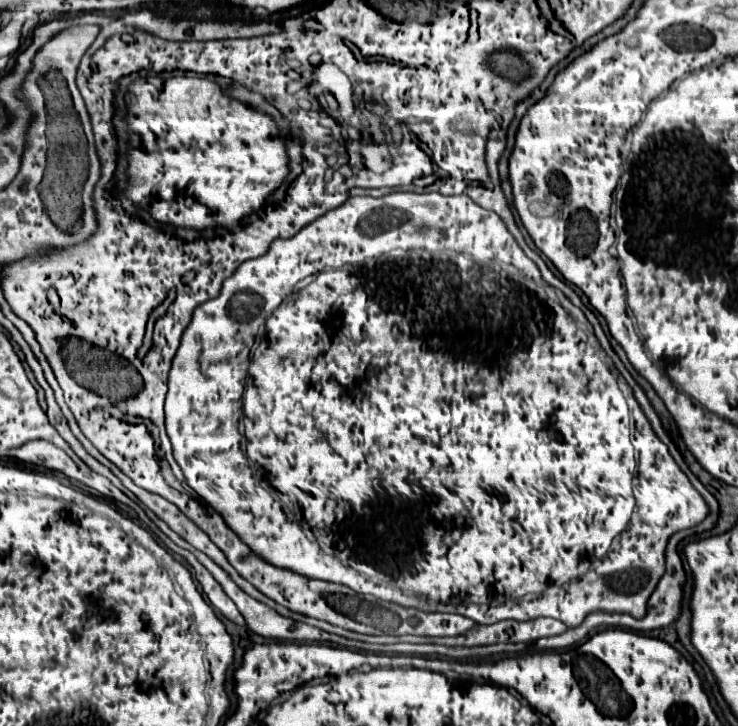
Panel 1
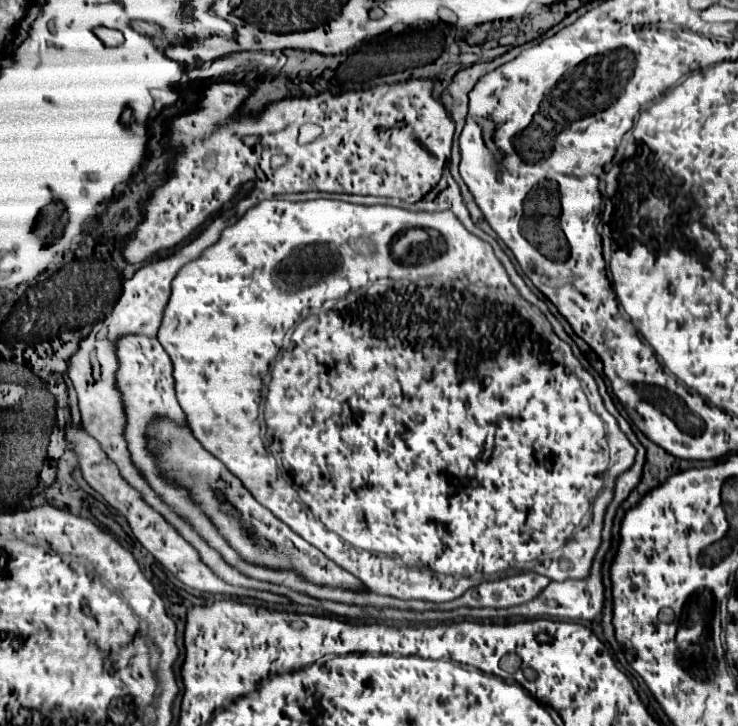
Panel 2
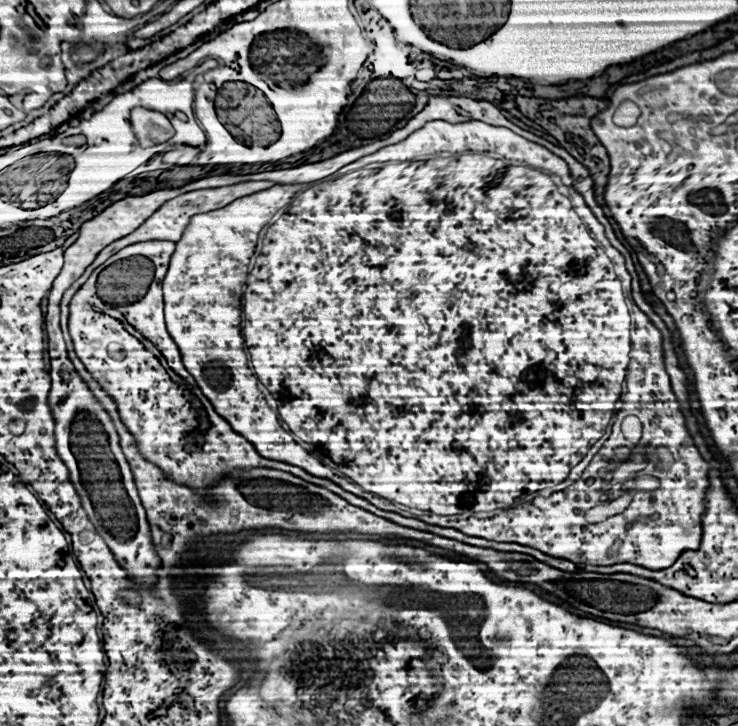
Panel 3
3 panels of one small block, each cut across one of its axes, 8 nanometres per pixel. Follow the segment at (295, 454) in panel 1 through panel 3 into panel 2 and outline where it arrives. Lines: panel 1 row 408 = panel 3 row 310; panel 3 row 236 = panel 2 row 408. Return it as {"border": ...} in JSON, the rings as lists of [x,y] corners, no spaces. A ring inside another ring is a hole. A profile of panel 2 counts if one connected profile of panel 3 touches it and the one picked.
{"border":[[[375,196],[375,197],[381,197],[381,198],[385,198],[385,199],[386,199],[386,203],[384,203],[384,204],[375,204],[375,205],[362,205],[362,204],[354,204],[354,203],[353,203],[353,204],[350,204],[350,202],[340,202],[340,200],[310,200],[310,202],[286,202],[286,200],[264,200],[264,202],[260,202],[260,204],[258,204],[258,206],[254,206],[254,208],[250,208],[250,210],[248,210],[248,212],[246,212],[246,214],[244,214],[244,216],[242,216],[242,218],[240,218],[240,220],[238,220],[238,222],[236,222],[236,224],[234,224],[234,226],[230,226],[230,228],[226,228],[226,230],[224,230],[224,234],[222,234],[222,236],[220,236],[220,240],[218,240],[218,242],[216,242],[216,244],[214,244],[214,246],[210,246],[210,248],[208,248],[208,250],[204,250],[204,254],[202,254],[202,256],[200,256],[200,258],[198,258],[198,260],[194,260],[194,262],[190,262],[190,264],[188,264],[188,266],[184,266],[184,268],[182,268],[182,270],[180,270],[180,272],[178,272],[178,276],[176,276],[176,278],[174,278],[174,280],[172,280],[172,296],[170,296],[170,302],[168,302],[168,306],[166,306],[166,310],[164,310],[164,320],[162,320],[162,326],[160,326],[160,330],[158,330],[158,340],[160,340],[160,344],[162,344],[162,346],[164,346],[164,350],[166,350],[166,352],[168,352],[168,356],[170,356],[170,360],[172,360],[172,364],[174,364],[174,390],[176,390],[176,398],[178,398],[178,404],[180,404],[180,408],[182,408],[182,410],[184,410],[184,414],[186,414],[186,422],[188,422],[188,426],[190,426],[190,430],[192,430],[192,434],[194,434],[194,436],[196,436],[196,438],[198,438],[198,440],[200,440],[200,444],[202,444],[202,446],[204,446],[204,448],[206,448],[206,450],[208,450],[208,452],[210,452],[210,454],[212,454],[212,456],[216,456],[216,458],[218,458],[218,460],[220,460],[220,462],[222,462],[222,464],[224,464],[224,466],[226,466],[226,468],[228,468],[228,470],[230,470],[230,472],[232,472],[232,474],[234,474],[234,476],[238,476],[238,478],[240,478],[240,480],[242,480],[242,484],[244,484],[244,486],[246,486],[246,488],[248,488],[248,490],[250,490],[250,492],[252,492],[252,496],[254,496],[254,498],[256,498],[256,500],[258,500],[258,502],[260,502],[260,504],[262,504],[262,506],[266,506],[266,508],[268,508],[268,510],[270,510],[270,512],[272,512],[272,514],[274,514],[274,516],[276,516],[276,518],[280,518],[280,520],[282,520],[282,522],[284,522],[284,524],[288,524],[288,526],[290,526],[290,528],[292,528],[292,530],[294,530],[294,532],[296,532],[296,534],[300,534],[300,536],[302,536],[302,538],[304,538],[304,540],[306,540],[306,542],[310,542],[310,544],[312,544],[312,546],[316,546],[316,548],[318,548],[318,550],[322,550],[322,552],[324,552],[324,554],[326,554],[326,556],[328,556],[328,558],[330,558],[330,560],[334,560],[334,562],[336,562],[336,564],[338,564],[338,566],[342,566],[342,568],[344,568],[344,570],[348,570],[348,572],[350,572],[350,574],[354,574],[354,576],[356,576],[356,578],[360,578],[360,580],[362,580],[362,582],[364,582],[364,584],[366,584],[366,586],[368,586],[368,588],[370,588],[370,590],[372,590],[372,592],[376,592],[376,594],[384,594],[384,596],[394,596],[394,598],[400,598],[400,600],[426,600],[426,602],[436,602],[436,604],[440,604],[440,602],[450,602],[450,600],[456,600],[456,598],[460,598],[460,596],[462,596],[462,594],[464,594],[464,592],[466,592],[466,590],[470,590],[470,588],[474,588],[474,586],[478,586],[478,584],[482,584],[482,582],[486,582],[486,580],[490,580],[490,578],[500,578],[500,576],[508,576],[508,574],[512,574],[512,572],[524,572],[524,570],[532,570],[532,572],[538,572],[538,574],[544,574],[544,576],[548,576],[548,578],[550,578],[550,580],[558,580],[558,582],[560,582],[560,580],[568,580],[568,578],[586,578],[586,576],[588,576],[588,574],[590,574],[590,568],[592,568],[592,560],[594,560],[594,556],[596,556],[596,552],[598,552],[598,548],[600,548],[600,544],[602,544],[602,526],[604,526],[604,514],[606,514],[606,506],[608,506],[608,504],[610,504],[610,502],[612,502],[612,488],[614,488],[614,482],[616,482],[616,478],[618,478],[618,476],[620,476],[620,474],[622,474],[622,472],[626,472],[626,470],[628,470],[628,468],[630,468],[630,466],[632,466],[632,465],[633,465],[633,463],[634,463],[634,458],[635,458],[635,453],[636,453],[636,448],[634,448],[634,446],[633,446],[633,445],[632,445],[632,444],[631,444],[631,443],[630,443],[630,441],[629,441],[629,440],[628,440],[628,438],[627,438],[627,437],[626,437],[626,435],[625,435],[625,434],[624,434],[624,433],[623,433],[623,432],[622,432],[622,431],[621,431],[621,429],[620,429],[620,427],[619,427],[619,425],[618,425],[618,423],[617,423],[617,421],[616,421],[616,419],[615,419],[615,418],[614,418],[614,417],[613,417],[613,416],[612,416],[612,415],[611,415],[611,414],[610,414],[610,413],[609,413],[609,412],[608,412],[608,411],[607,411],[607,409],[606,409],[606,408],[605,408],[605,405],[604,405],[604,402],[603,402],[603,400],[602,400],[602,398],[601,398],[601,396],[600,396],[600,394],[599,394],[599,392],[598,392],[598,387],[597,387],[597,384],[596,384],[596,382],[595,382],[595,380],[594,380],[594,378],[593,378],[593,377],[592,377],[592,375],[591,375],[591,374],[590,374],[590,373],[587,373],[587,372],[588,372],[588,371],[587,371],[587,370],[585,370],[585,368],[584,368],[584,367],[583,367],[583,366],[582,366],[582,364],[581,364],[581,363],[580,363],[580,361],[579,361],[579,360],[578,360],[578,359],[577,359],[577,358],[576,358],[576,357],[575,357],[575,356],[574,356],[574,355],[573,355],[573,353],[572,353],[572,350],[571,350],[571,348],[570,348],[570,346],[569,346],[569,345],[568,345],[568,344],[567,344],[567,343],[565,343],[565,342],[563,342],[563,341],[562,341],[562,340],[560,340],[560,338],[558,338],[558,336],[556,336],[556,334],[554,334],[554,330],[552,330],[552,326],[550,326],[550,322],[548,322],[548,320],[546,320],[546,316],[544,316],[544,314],[542,314],[542,312],[540,312],[540,310],[538,310],[538,308],[536,308],[536,306],[534,306],[534,310],[528,310],[528,306],[524,306],[524,314],[520,314],[520,318],[516,318],[516,322],[512,322],[512,302],[520,302],[520,300],[518,300],[518,298],[512,298],[512,296],[510,296],[510,294],[518,294],[518,290],[516,290],[516,288],[514,288],[514,284],[512,284],[512,282],[510,282],[510,278],[508,278],[508,274],[506,274],[506,270],[504,270],[504,266],[502,266],[502,262],[500,262],[500,260],[498,260],[498,258],[496,258],[496,254],[494,254],[494,250],[492,250],[492,246],[490,246],[490,244],[488,244],[488,242],[484,242],[484,240],[480,240],[480,238],[478,238],[478,236],[474,236],[474,234],[472,234],[472,232],[468,232],[468,230],[466,230],[466,228],[464,228],[464,226],[462,226],[462,222],[460,222],[460,220],[458,220],[458,218],[456,218],[456,216],[454,216],[454,214],[452,214],[452,212],[450,212],[450,210],[444,210],[444,212],[410,212],[410,210],[404,210],[404,208],[400,208],[400,206],[396,206],[396,200],[394,200],[394,198],[386,198],[386,196]],[[408,228],[430,228],[430,230],[438,230],[438,232],[440,232],[440,234],[442,234],[442,236],[444,236],[444,238],[446,238],[446,252],[444,252],[444,254],[442,254],[442,256],[440,256],[440,258],[438,258],[438,260],[436,260],[436,262],[434,262],[434,268],[432,268],[432,270],[430,270],[430,276],[444,276],[444,278],[464,278],[464,280],[454,280],[454,282],[436,282],[436,284],[430,284],[430,282],[418,282],[418,280],[406,280],[406,278],[404,278],[404,276],[410,276],[410,278],[418,278],[418,274],[414,274],[414,272],[410,272],[410,270],[408,270],[408,268],[406,268],[406,266],[400,266],[400,264],[398,264],[398,262],[396,262],[396,260],[394,260],[394,258],[392,258],[392,256],[390,256],[390,254],[388,254],[388,250],[390,250],[390,244],[392,244],[392,242],[394,242],[394,240],[396,240],[396,238],[398,238],[398,234],[402,234],[402,232],[404,232],[404,230],[408,230]],[[336,270],[340,270],[340,274],[336,274]],[[376,278],[380,278],[380,280],[376,280]],[[388,278],[404,278],[404,280],[388,280]],[[466,278],[468,278],[468,280],[470,280],[470,282],[468,282],[468,280],[466,280]],[[370,280],[376,280],[376,282],[370,282]],[[476,280],[482,280],[482,282],[476,282]],[[366,282],[370,282],[370,286],[364,286],[364,284],[366,284]],[[472,282],[474,282],[474,284],[472,284]],[[484,282],[486,282],[486,284],[492,284],[492,286],[486,286],[486,284],[484,284]],[[360,286],[362,286],[362,288],[360,288]],[[496,286],[504,286],[504,288],[506,288],[506,290],[508,290],[508,292],[510,292],[510,294],[508,294],[508,292],[506,292],[506,290],[500,290],[500,288],[496,288]],[[358,288],[360,288],[360,290],[358,290]],[[348,290],[350,290],[350,292],[348,292]],[[346,292],[348,292],[348,294],[346,294]],[[344,294],[346,294],[346,296],[344,296]],[[338,298],[340,298],[340,306],[336,306],[336,310],[320,310],[320,308],[322,308],[322,304],[324,304],[324,302],[328,302],[328,300],[338,300]],[[304,310],[306,310],[306,312],[310,312],[310,316],[306,316],[306,318],[304,318],[304,320],[302,320],[302,318],[300,318],[300,312],[304,312]],[[288,332],[292,332],[292,344],[294,344],[294,350],[292,350],[292,354],[282,354],[282,350],[280,350],[280,346],[282,346],[282,338],[284,338],[284,336],[286,336],[286,334],[288,334]],[[560,343],[561,343],[561,345],[560,345]],[[364,346],[366,346],[366,356],[362,356],[362,352],[364,352],[364,350],[362,350],[362,348],[364,348]],[[560,346],[561,346],[561,347],[560,347]],[[278,350],[280,350],[280,354],[278,354]],[[356,352],[358,352],[358,356],[356,356]],[[276,354],[278,354],[278,356],[276,356]],[[274,356],[276,356],[276,360],[274,360],[274,364],[272,364],[272,382],[270,382],[270,384],[268,384],[268,396],[266,396],[266,432],[268,432],[268,434],[266,434],[266,440],[268,440],[268,442],[270,442],[270,444],[268,444],[268,448],[266,448],[266,450],[264,450],[264,442],[262,442],[262,438],[260,438],[260,436],[258,436],[258,432],[260,432],[260,426],[258,426],[258,420],[256,420],[256,418],[258,418],[258,402],[260,402],[260,388],[262,388],[262,378],[260,378],[260,376],[264,376],[264,374],[268,374],[268,368],[270,368],[270,362],[272,362],[272,358],[274,358]],[[222,388],[224,388],[224,390],[222,390]],[[594,411],[595,411],[595,412],[594,412]],[[602,420],[603,420],[603,422],[602,422]],[[572,470],[576,470],[576,482],[572,482],[572,478],[570,478],[570,476],[572,476]],[[574,484],[576,484],[576,486],[574,486]],[[576,488],[578,488],[578,500],[576,500]],[[552,500],[568,500],[568,502],[566,502],[566,506],[564,506],[564,508],[562,508],[562,512],[554,512],[554,514],[552,514],[552,518],[550,518],[550,516],[548,516],[548,508],[550,508],[550,504],[552,504]],[[572,500],[576,500],[576,504],[574,504],[574,502],[572,502]],[[590,508],[592,508],[592,522],[588,522],[588,530],[580,530],[580,532],[576,532],[576,528],[578,528],[578,526],[580,526],[580,522],[582,522],[582,518],[584,518],[584,516],[586,516],[586,514],[588,514],[588,510],[590,510]],[[492,510],[494,510],[494,512],[492,512]],[[500,512],[502,512],[502,514],[500,514]],[[484,514],[486,514],[486,516],[484,516]],[[496,538],[498,538],[498,542],[496,542]],[[574,570],[576,570],[576,572],[574,572]],[[574,574],[576,574],[576,576],[574,576]]]}

